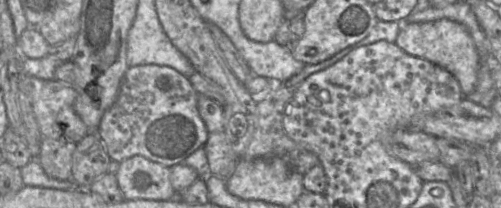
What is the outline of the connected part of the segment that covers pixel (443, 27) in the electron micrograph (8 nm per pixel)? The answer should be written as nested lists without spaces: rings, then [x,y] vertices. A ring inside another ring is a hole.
[[[447,18],[424,22],[404,22],[404,20],[396,21],[400,24],[396,45],[407,54],[426,59],[449,71],[457,79],[463,97],[472,93],[477,83],[480,57],[466,27]]]

